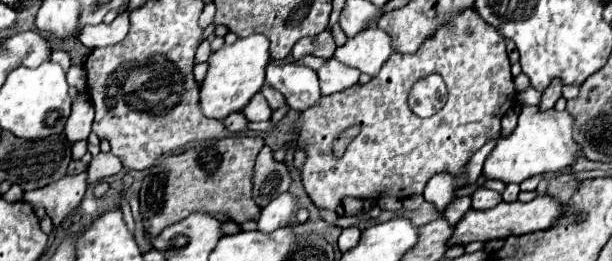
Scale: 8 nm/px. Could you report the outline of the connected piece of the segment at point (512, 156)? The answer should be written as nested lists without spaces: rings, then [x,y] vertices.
[[[520,99],[518,105],[522,107],[518,125],[510,137],[498,139],[494,151],[484,163],[484,175],[488,179],[500,179],[504,183],[522,183],[534,175],[556,175],[566,171],[574,159],[582,155],[580,145],[574,141],[574,117],[568,111],[540,111],[536,105],[526,105]]]

